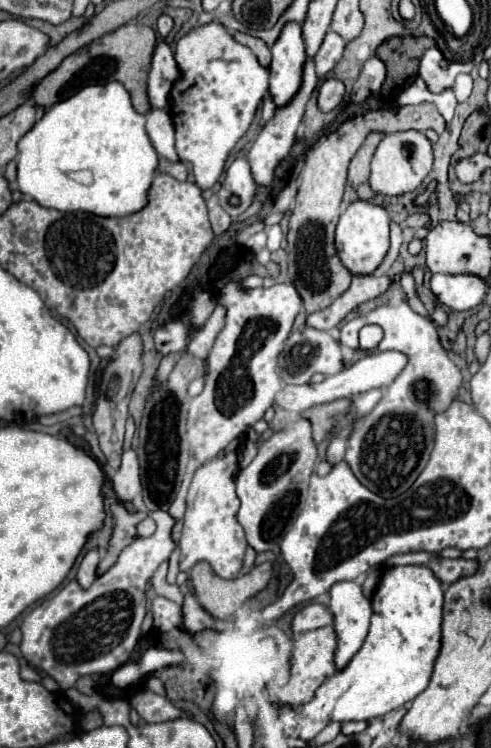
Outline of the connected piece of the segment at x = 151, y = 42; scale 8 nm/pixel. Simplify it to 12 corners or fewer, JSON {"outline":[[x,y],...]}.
{"outline":[[125,24],[67,56],[37,88],[41,108],[121,82],[149,112],[155,32]]}

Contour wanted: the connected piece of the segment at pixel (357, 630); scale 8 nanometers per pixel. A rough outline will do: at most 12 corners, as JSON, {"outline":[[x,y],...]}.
{"outline":[[337,582],[329,608],[341,670],[363,646],[371,602],[357,582]]}

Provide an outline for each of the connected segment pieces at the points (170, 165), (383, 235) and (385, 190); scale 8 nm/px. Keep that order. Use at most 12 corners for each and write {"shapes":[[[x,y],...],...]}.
{"shapes":[[[159,160],[157,172],[173,176],[175,180],[187,178],[183,162]],[[357,200],[335,248],[351,274],[371,274],[389,250],[389,214]],[[421,132],[387,134],[373,154],[369,186],[413,192],[431,172]]]}

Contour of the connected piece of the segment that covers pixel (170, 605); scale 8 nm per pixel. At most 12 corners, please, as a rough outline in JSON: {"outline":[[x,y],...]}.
{"outline":[[155,598],[155,626],[167,632],[181,626],[181,608],[167,598]]}

